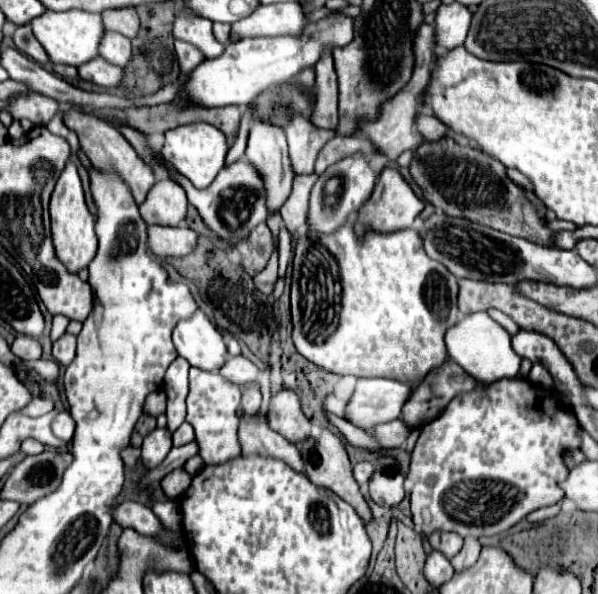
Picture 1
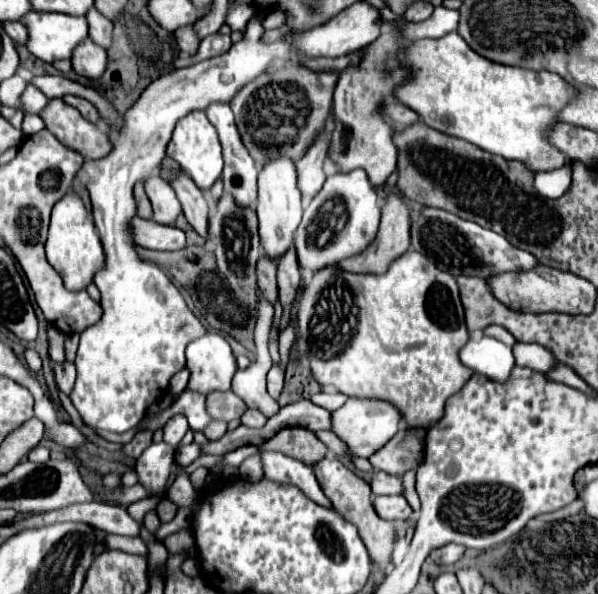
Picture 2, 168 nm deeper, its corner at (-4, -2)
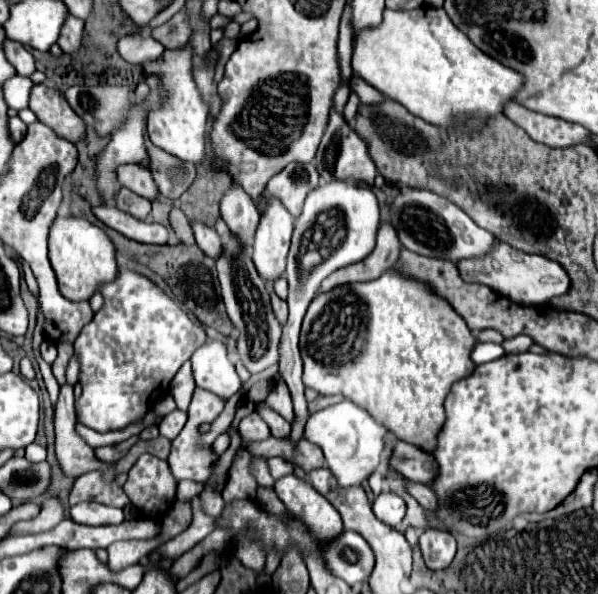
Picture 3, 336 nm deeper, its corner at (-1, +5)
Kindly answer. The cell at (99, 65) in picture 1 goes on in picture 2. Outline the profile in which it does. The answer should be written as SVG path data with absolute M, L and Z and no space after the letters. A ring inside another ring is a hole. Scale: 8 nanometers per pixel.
M90 39L78 45L78 49L72 55L72 67L78 75L88 79L98 79L106 71L106 51L98 45L94 45Z

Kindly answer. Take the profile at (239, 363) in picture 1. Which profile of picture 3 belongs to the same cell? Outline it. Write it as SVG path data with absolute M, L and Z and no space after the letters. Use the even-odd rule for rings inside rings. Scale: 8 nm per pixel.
M261 408L259 414L261 414L261 418L269 424L271 434L273 434L275 438L287 438L287 436L289 436L291 424L289 424L285 418L281 418L277 412L273 412L271 408Z

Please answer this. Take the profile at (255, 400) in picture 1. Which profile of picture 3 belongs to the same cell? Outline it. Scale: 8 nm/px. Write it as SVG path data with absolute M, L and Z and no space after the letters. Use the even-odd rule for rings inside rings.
M251 412L239 422L239 434L241 434L241 448L245 450L251 442L267 440L271 436L271 430L257 412Z

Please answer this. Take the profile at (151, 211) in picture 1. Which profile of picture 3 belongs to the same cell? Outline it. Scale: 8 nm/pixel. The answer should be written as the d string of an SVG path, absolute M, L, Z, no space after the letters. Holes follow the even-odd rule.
M139 164L119 166L119 184L143 198L149 198L149 200L157 198L157 186L153 182L151 172L147 168L141 168Z

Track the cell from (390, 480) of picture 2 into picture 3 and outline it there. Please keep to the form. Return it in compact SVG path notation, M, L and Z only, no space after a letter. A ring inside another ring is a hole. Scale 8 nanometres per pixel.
M409 480L409 486L407 490L411 492L411 496L415 496L415 500L427 510L427 512L435 512L435 506L439 504L439 500L435 498L433 490L429 486L423 486L423 484L417 484L417 482L411 482Z

